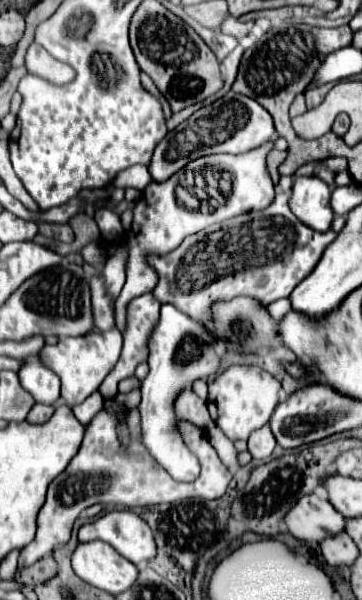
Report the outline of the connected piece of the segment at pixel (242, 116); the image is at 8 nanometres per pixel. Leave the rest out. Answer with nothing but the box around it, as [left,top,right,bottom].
[149,90,275,182]

